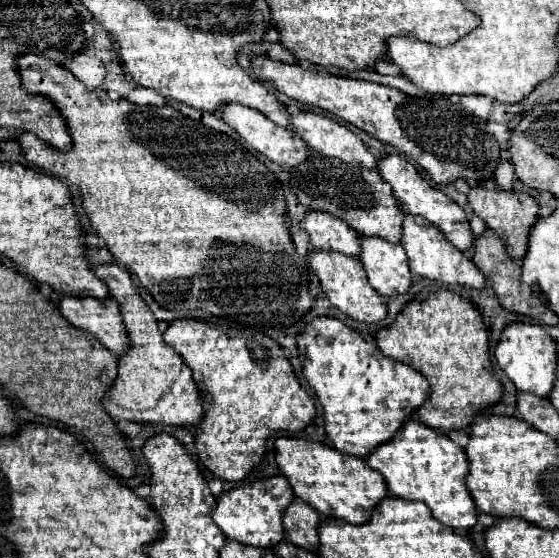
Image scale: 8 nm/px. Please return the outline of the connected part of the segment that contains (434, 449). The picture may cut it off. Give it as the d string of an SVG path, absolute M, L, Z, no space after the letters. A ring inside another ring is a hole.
M415 419L403 423L391 441L375 447L365 461L371 469L383 473L387 491L401 499L423 501L433 517L449 527L473 527L477 521L475 503L465 487L467 457L463 447L455 445L443 431L435 431Z

